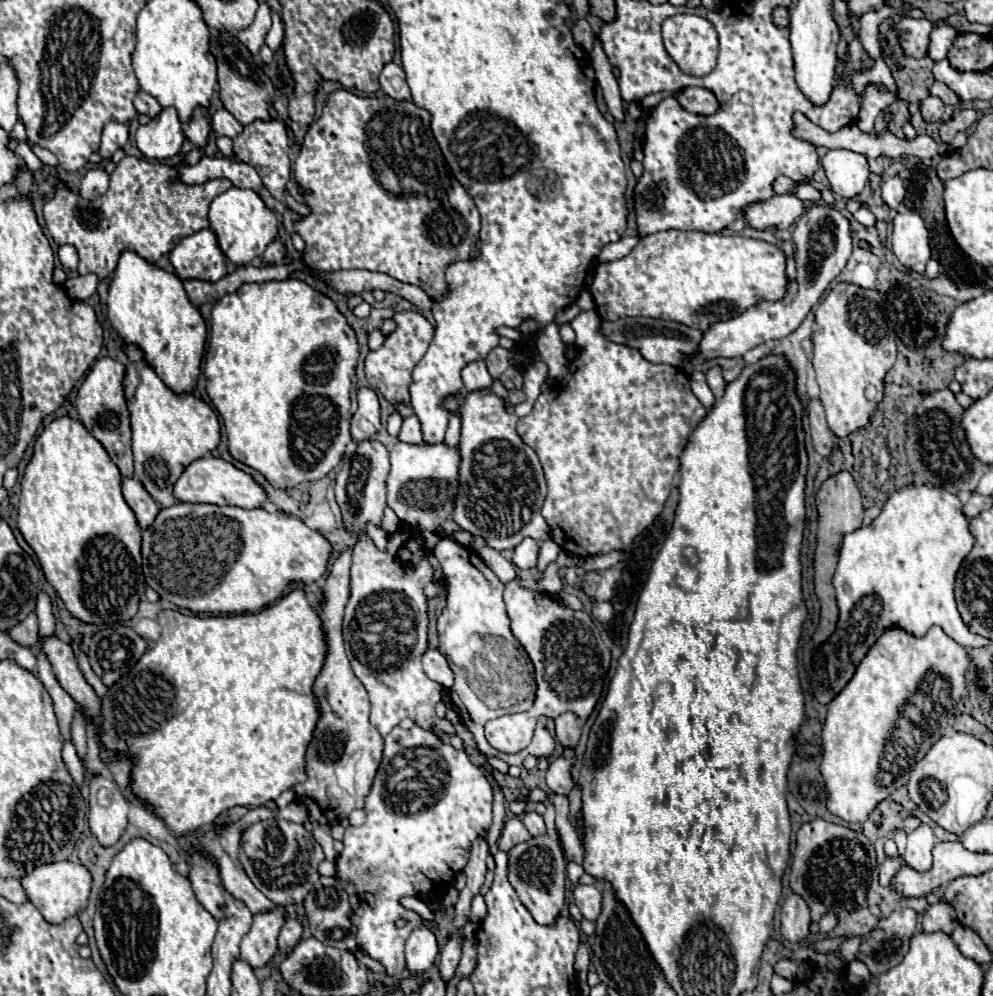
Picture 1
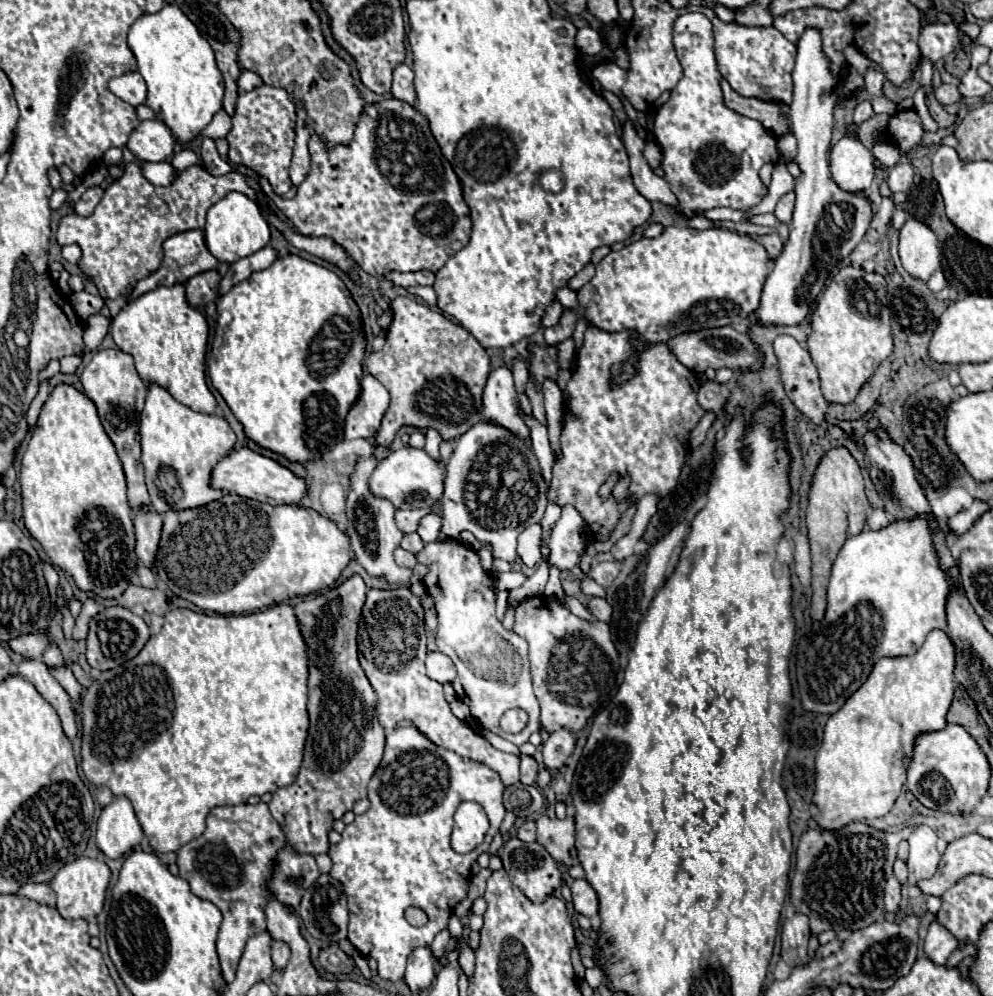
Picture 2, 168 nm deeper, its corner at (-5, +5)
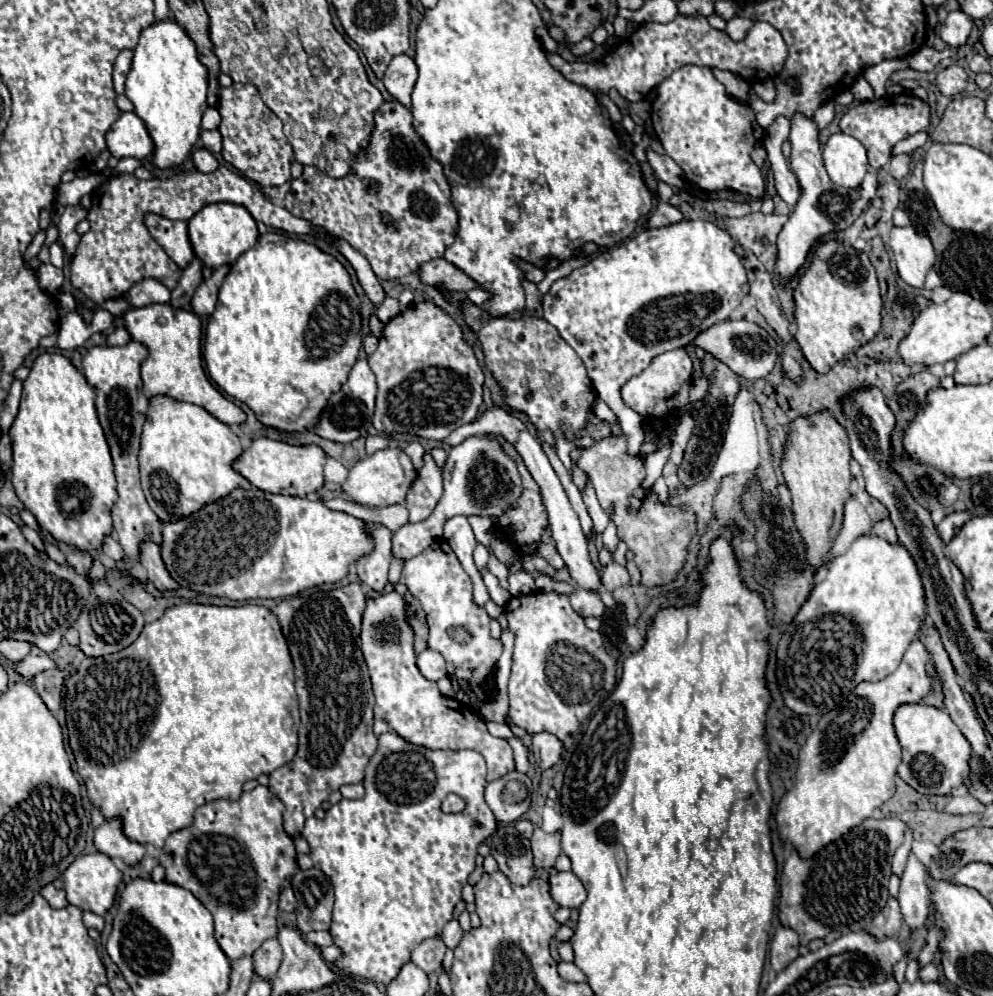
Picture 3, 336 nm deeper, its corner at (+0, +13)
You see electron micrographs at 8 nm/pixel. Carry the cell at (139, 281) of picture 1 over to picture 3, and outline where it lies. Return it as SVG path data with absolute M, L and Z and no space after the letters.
M148 305L142 309L132 307L124 313L124 325L134 341L140 341L150 349L148 359L142 363L142 383L148 399L166 395L176 401L198 405L226 425L242 425L246 421L246 413L214 389L204 373L200 353L202 323L192 311L174 309L172 305Z

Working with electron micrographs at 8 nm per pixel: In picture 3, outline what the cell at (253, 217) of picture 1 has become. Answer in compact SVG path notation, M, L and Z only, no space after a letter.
M212 203L208 207L202 207L188 221L188 237L194 255L204 263L204 267L218 269L222 265L232 265L244 251L254 247L258 239L258 227L244 207L234 203Z

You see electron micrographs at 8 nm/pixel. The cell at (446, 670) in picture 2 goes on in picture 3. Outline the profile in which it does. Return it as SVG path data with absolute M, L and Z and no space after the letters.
M426 649L418 655L416 659L416 665L420 669L420 673L430 679L430 681L438 681L442 677L446 677L446 663L444 663L444 657L438 653L438 651L432 651L432 649Z

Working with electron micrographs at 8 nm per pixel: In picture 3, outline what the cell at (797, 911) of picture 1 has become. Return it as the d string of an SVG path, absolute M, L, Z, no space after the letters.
M778 927L772 943L770 943L770 965L776 973L784 971L788 963L798 957L798 935L788 927Z

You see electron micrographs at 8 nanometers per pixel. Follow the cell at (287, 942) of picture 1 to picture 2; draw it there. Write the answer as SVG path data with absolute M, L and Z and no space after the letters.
M273 941L271 949L273 949L273 965L275 965L275 969L285 969L285 965L289 963L289 957L291 957L289 945L285 941Z

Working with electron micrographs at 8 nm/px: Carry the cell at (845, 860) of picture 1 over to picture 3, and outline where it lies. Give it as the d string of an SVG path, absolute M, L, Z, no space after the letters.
M866 819L850 833L834 841L832 845L818 851L812 859L802 859L796 851L792 851L790 859L784 863L780 875L780 901L778 901L778 917L784 927L790 927L798 933L800 945L808 945L812 939L824 939L830 931L864 931L870 927L872 919L882 911L888 901L888 879L892 875L892 855L904 843L906 825L900 819Z

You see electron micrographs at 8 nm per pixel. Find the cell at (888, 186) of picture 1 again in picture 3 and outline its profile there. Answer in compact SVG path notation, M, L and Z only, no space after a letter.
M902 153L902 155L896 155L890 159L890 167L888 167L890 175L896 179L896 181L902 181L908 177L910 173L910 155Z

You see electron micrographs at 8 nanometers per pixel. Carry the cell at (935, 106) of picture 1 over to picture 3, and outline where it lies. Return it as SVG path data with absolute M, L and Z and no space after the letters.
M952 65L952 67L946 67L938 73L936 77L936 87L940 89L942 95L946 97L954 97L954 95L960 95L968 85L968 75L962 67L958 65Z

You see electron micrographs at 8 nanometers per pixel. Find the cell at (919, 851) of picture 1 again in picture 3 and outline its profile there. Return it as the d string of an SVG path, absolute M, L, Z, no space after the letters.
M910 855L906 871L900 879L898 903L904 915L904 923L910 929L922 929L928 925L930 889L926 887L926 867L914 855Z

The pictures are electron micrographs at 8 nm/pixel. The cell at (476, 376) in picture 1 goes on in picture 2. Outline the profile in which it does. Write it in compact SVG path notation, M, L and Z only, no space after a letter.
M507 367L491 369L483 389L483 415L515 435L529 441L529 429L517 411L517 391L513 375Z

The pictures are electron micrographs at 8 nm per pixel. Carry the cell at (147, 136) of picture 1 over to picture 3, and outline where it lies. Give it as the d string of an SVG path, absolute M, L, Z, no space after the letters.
M122 113L120 119L108 129L106 149L116 159L146 159L152 153L152 139L146 125L134 113Z

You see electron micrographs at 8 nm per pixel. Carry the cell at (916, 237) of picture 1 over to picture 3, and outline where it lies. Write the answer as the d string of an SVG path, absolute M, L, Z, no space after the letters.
M892 227L890 249L894 251L894 263L900 279L912 287L924 287L924 279L934 265L934 249L930 239L926 235L918 235L914 227Z

